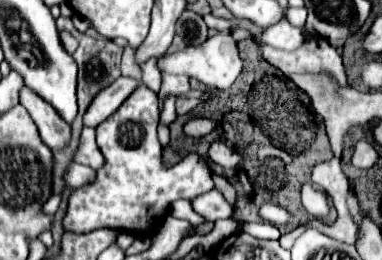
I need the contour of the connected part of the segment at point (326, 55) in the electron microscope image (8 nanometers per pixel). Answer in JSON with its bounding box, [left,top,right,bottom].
[262,38,346,84]

